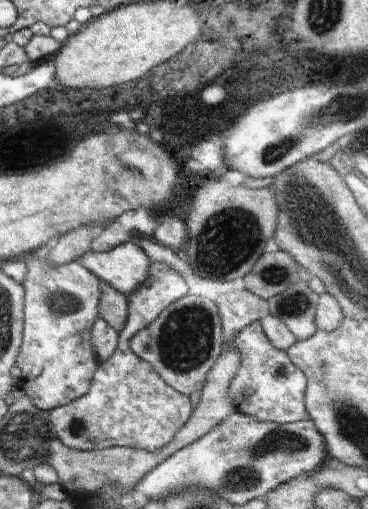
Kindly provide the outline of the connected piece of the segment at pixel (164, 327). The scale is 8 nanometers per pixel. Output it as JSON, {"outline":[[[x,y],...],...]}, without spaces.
{"outline":[[[183,296],[165,307],[157,318],[133,335],[129,346],[147,361],[171,388],[191,396],[204,387],[206,376],[217,362],[224,345],[222,318],[218,306],[197,296]]]}

